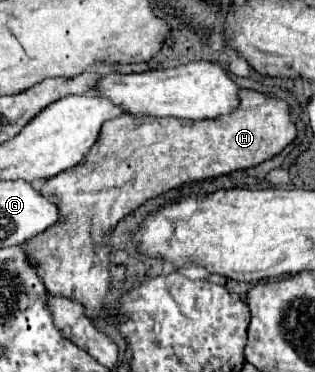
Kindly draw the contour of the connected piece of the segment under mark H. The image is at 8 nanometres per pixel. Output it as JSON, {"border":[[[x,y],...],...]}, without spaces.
{"border":[[[240,90],[240,106],[232,114],[212,120],[192,122],[180,118],[152,118],[152,116],[132,118],[126,114],[122,118],[110,120],[102,126],[96,144],[90,148],[86,160],[80,166],[66,170],[40,186],[40,190],[48,192],[48,198],[60,208],[66,222],[56,224],[50,230],[28,240],[26,254],[30,262],[38,268],[38,274],[52,296],[64,296],[68,300],[74,298],[78,304],[84,306],[90,318],[98,320],[100,314],[108,308],[106,294],[110,294],[110,278],[112,278],[110,246],[106,244],[106,236],[108,230],[112,230],[120,218],[134,212],[146,200],[162,192],[168,192],[184,182],[222,176],[234,170],[258,166],[280,154],[288,144],[296,140],[296,136],[298,128],[296,122],[292,120],[288,102],[278,96],[262,94],[256,90]]]}

